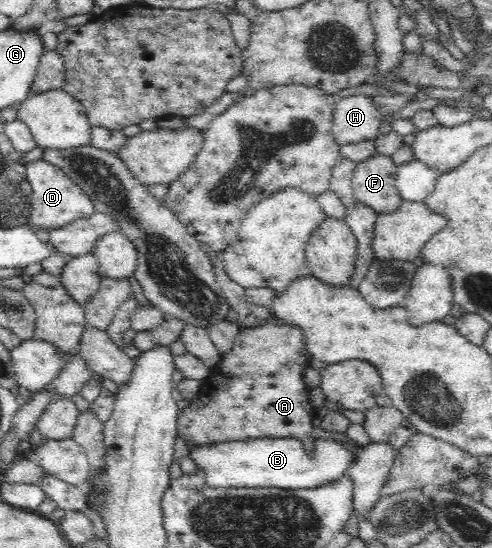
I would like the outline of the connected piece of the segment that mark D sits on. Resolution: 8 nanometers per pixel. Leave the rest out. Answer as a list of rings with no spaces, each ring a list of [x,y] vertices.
[[[43,159],[26,163],[27,181],[31,184],[31,217],[27,225],[49,231],[75,220],[91,217],[96,212],[91,198],[61,168]]]

